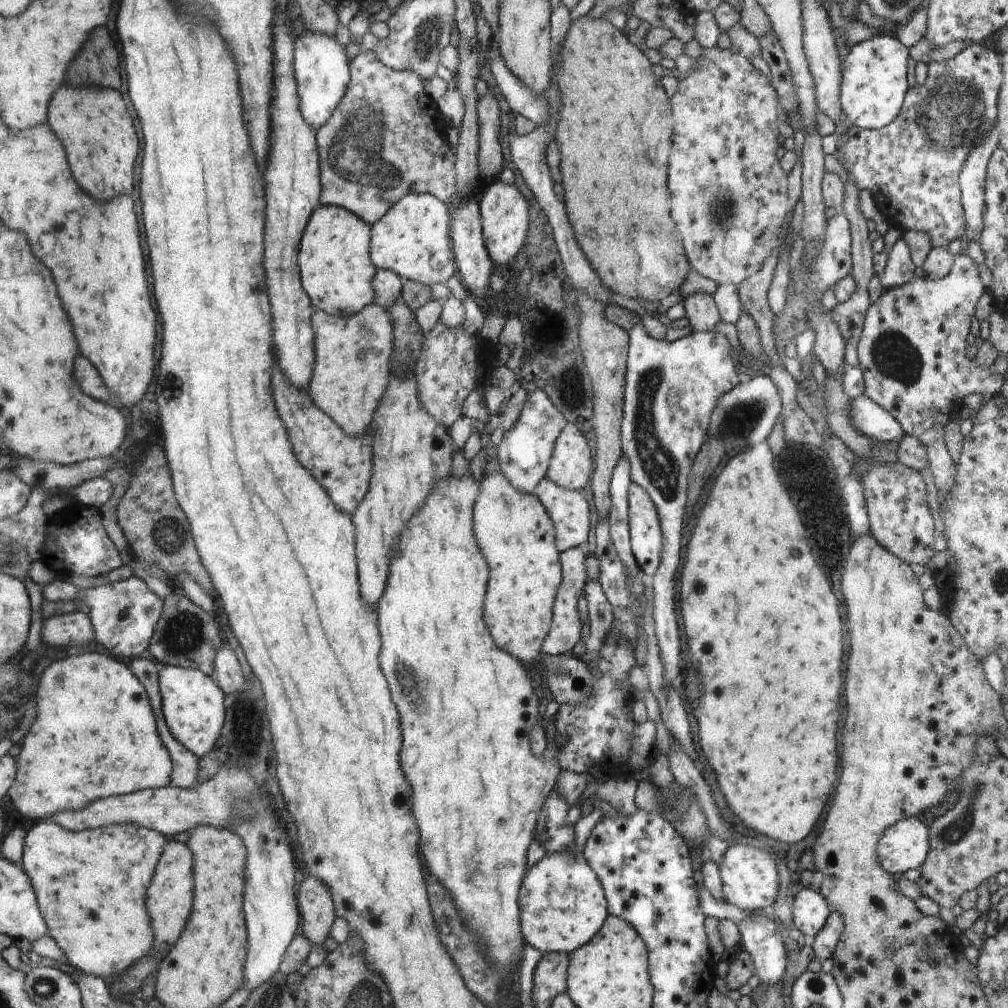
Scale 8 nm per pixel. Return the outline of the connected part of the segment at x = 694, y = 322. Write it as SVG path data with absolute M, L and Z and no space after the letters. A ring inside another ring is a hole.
M694 292L682 301L685 316L694 331L709 331L720 322L715 300L708 293Z

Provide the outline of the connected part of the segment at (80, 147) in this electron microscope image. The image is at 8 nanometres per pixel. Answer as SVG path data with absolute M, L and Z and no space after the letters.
M62 86L50 108L50 124L66 144L74 176L78 176L82 188L100 198L134 192L142 142L120 89Z

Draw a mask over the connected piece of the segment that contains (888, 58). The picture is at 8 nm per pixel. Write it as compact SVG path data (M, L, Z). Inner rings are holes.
M875 35L852 46L841 62L839 101L846 123L861 129L881 129L901 114L908 94L908 48L888 35Z

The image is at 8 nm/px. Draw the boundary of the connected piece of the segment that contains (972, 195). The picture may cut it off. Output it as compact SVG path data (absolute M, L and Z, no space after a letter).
M993 129L970 152L968 160L961 168L960 187L961 203L965 205L968 222L967 238L969 241L979 240L984 228L985 178L987 164L991 154L999 146L999 132Z

